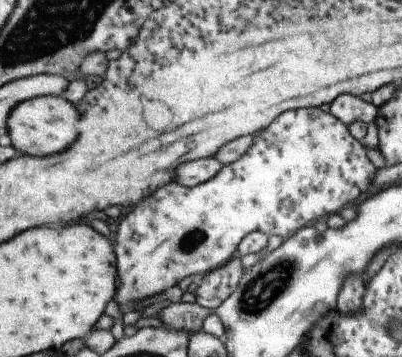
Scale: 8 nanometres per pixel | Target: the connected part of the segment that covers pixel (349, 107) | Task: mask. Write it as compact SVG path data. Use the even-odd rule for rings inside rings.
M341 94L329 104L328 112L346 126L354 121L368 124L375 119L376 107L372 103L362 101L357 96Z

